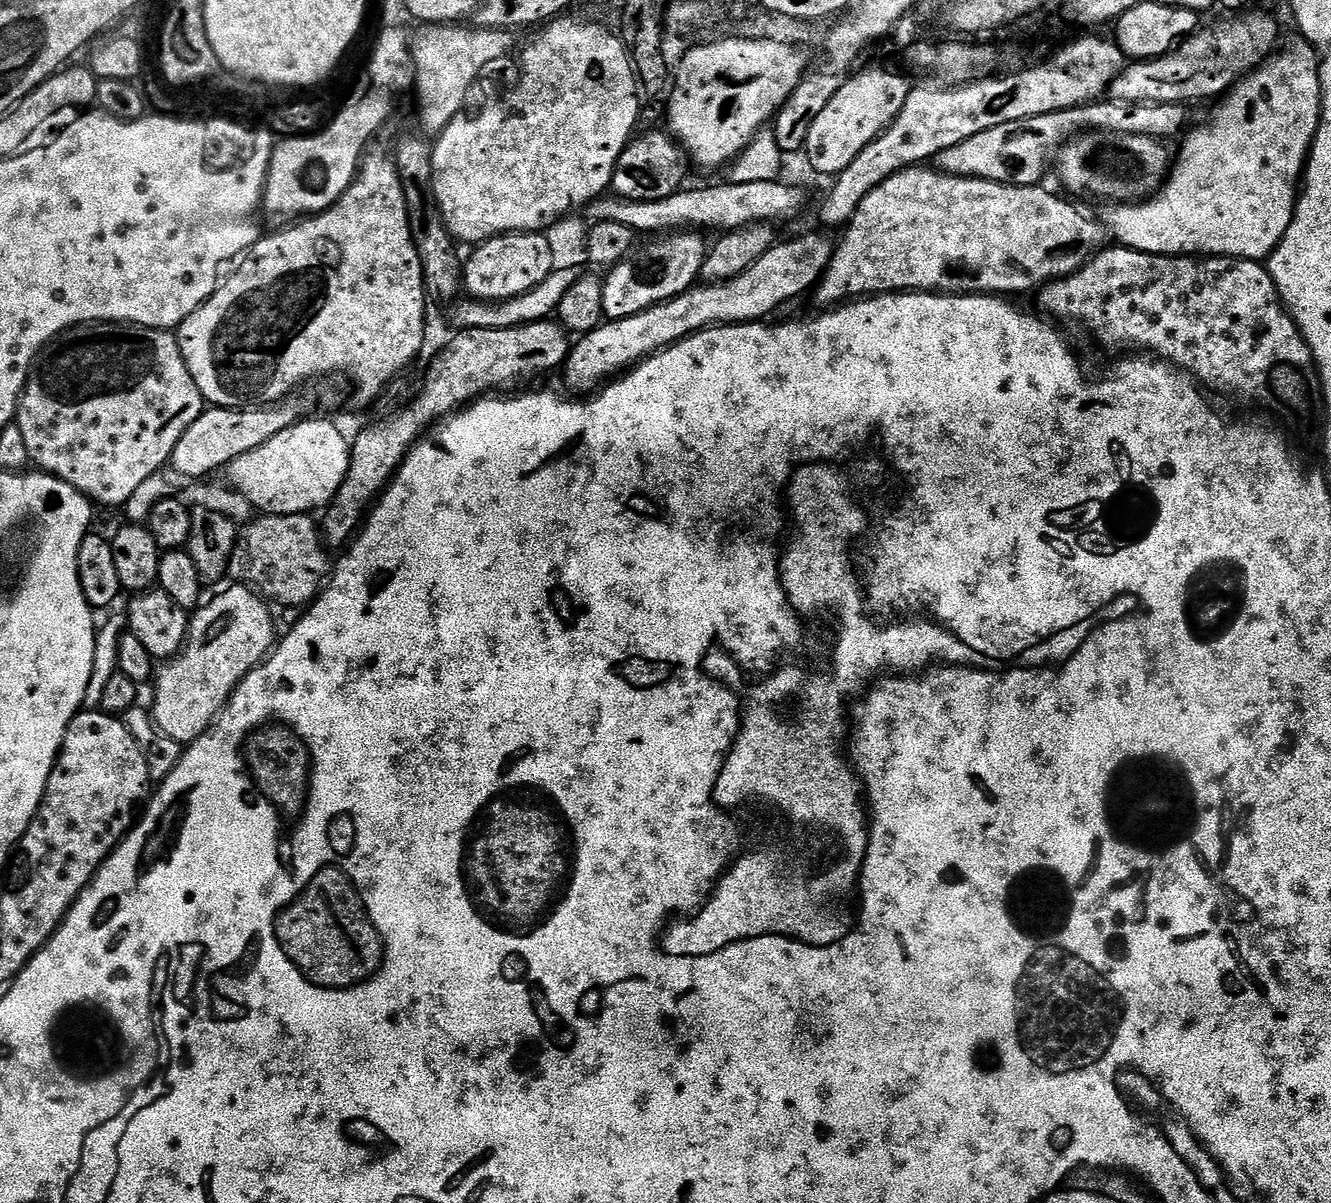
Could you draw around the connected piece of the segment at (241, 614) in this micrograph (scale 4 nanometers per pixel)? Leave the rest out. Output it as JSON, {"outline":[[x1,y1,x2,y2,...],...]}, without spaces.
{"outline":[[231,587,221,596,214,597,208,605,205,603,191,617,184,647,167,662,161,663,154,672,156,693,152,696,152,720,165,732,163,735,167,739,175,740,180,746,191,744,213,727,214,717,232,697,236,685,248,675,253,666,265,659,270,648,268,639,272,636,272,616,268,613,269,605,251,587]]}

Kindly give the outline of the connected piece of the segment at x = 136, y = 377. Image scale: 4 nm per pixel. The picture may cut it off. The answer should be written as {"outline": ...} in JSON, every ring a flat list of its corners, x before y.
{"outline":[[86,324,79,328,68,329,42,349,28,374,24,393,20,395,20,405,16,408,14,424,15,427,22,430,22,442,26,442,28,459,37,469,47,472,50,476,57,476,62,482,74,486,95,503,120,506,130,499,142,482,171,461,172,452,178,446,182,434,186,434,186,430,199,418,205,408,205,398,198,390,194,378,190,378,190,370,182,358,180,344,171,331,162,328,137,328,118,324]]}

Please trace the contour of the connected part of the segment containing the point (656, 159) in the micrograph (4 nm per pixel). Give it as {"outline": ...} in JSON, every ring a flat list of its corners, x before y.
{"outline":[[648,130,645,136,637,135,618,158,610,188,621,200,654,202,681,191,680,183,690,169,689,157,667,131,652,131,656,130]]}

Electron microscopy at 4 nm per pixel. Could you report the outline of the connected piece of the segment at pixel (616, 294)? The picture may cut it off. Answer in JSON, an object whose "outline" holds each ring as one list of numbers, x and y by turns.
{"outline":[[696,230,664,234,659,238,649,239,652,240,649,244,641,243,620,263,612,265,603,277,602,306,605,317,608,320,630,318,642,310,654,307,655,304,665,304,693,287,700,280,706,255,706,243,704,244,700,236,703,235]]}

